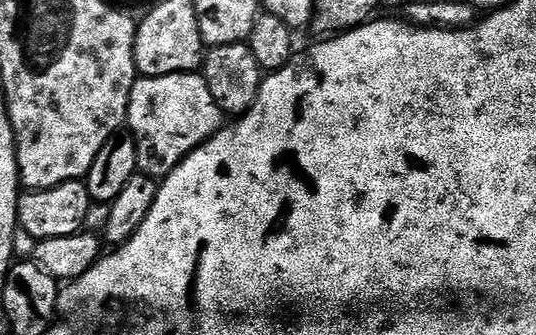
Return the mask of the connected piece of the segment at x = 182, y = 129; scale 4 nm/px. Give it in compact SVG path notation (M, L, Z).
M182 72L168 76L145 76L136 79L127 111L126 127L135 139L138 171L144 176L162 178L177 167L189 153L224 127L225 114L217 106L202 74Z

